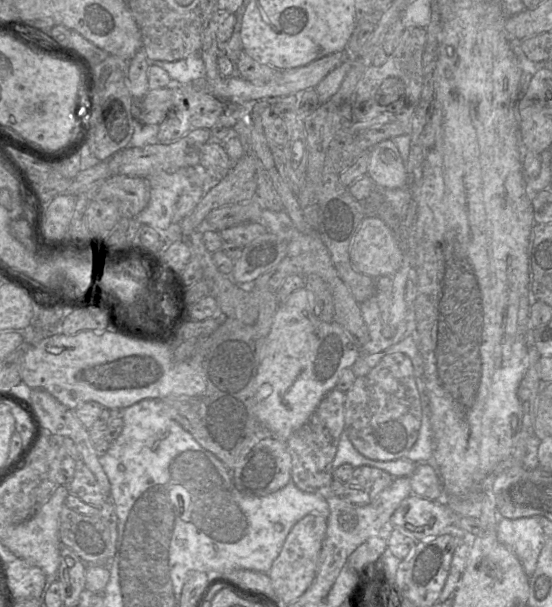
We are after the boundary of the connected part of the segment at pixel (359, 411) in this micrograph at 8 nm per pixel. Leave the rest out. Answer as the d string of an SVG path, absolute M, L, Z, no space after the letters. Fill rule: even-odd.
M397 352L385 355L363 377L357 377L345 392L344 432L355 449L371 460L402 458L418 437L422 409L414 367L410 358Z

